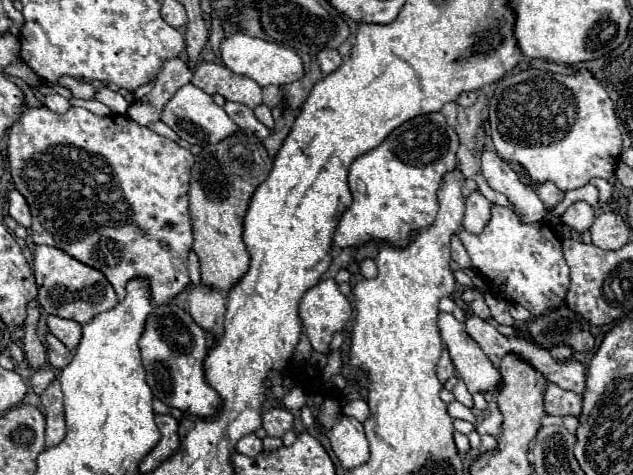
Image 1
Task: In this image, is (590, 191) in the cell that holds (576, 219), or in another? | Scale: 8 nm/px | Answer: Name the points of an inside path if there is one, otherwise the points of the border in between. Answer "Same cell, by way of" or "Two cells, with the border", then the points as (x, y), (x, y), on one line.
Two cells, with the border (567, 206), (571, 206), (572, 204), (578, 203), (579, 201), (586, 201), (586, 203), (589, 203), (592, 207), (596, 209)

